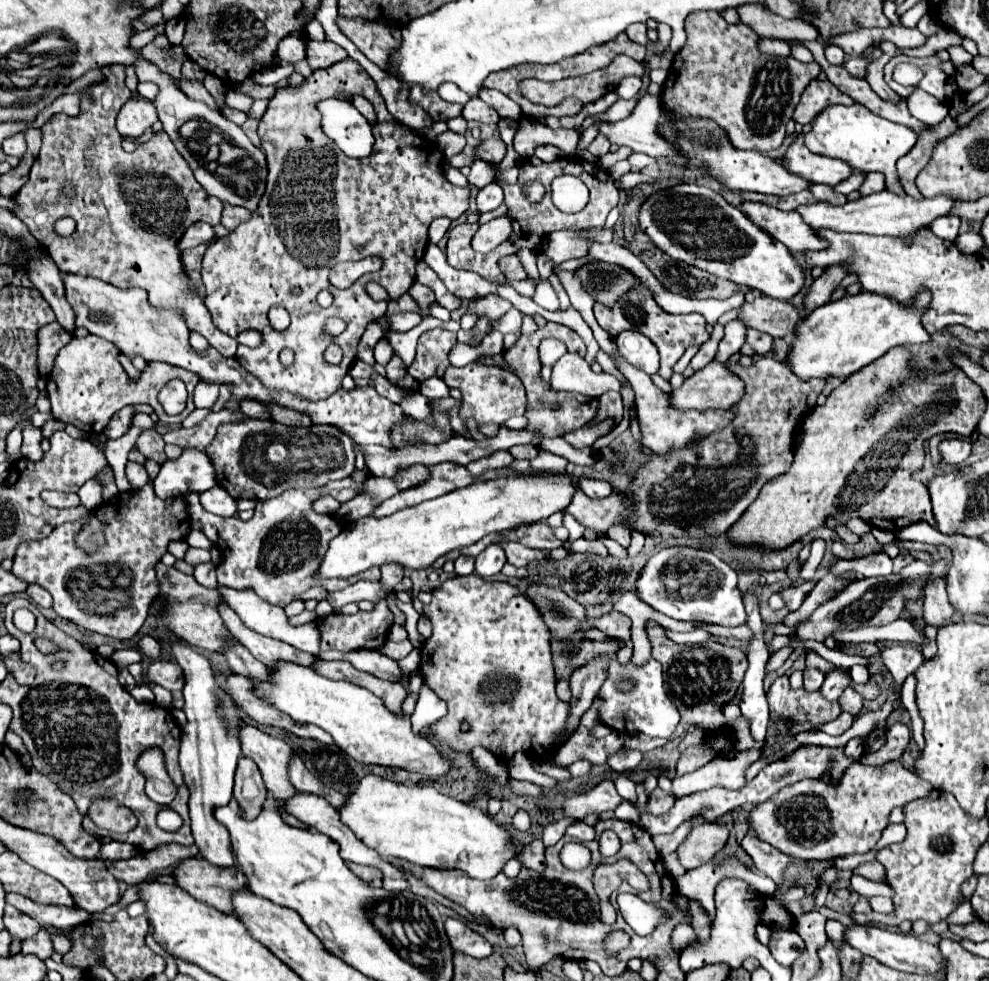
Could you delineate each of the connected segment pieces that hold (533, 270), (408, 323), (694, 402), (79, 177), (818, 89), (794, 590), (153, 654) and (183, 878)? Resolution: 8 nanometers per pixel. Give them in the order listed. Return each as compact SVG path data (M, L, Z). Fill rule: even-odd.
M524 248L524 250L518 252L518 258L520 258L524 270L528 272L528 276L538 282L538 280L540 280L540 272L538 272L538 268L536 268L536 256L534 256L528 248Z
M398 312L398 314L384 314L386 322L388 322L388 330L390 332L408 332L414 326L420 324L420 316L416 312Z
M712 360L672 392L670 406L678 406L680 410L728 410L742 394L744 382L728 370L728 364Z
M104 66L100 72L104 80L92 84L88 90L82 92L80 114L76 118L68 114L56 114L42 126L40 154L30 170L30 180L14 196L16 206L12 208L12 214L18 216L28 226L30 234L46 246L48 256L62 272L94 276L118 288L144 288L152 306L180 308L190 330L200 332L222 356L234 358L238 342L214 326L204 300L198 296L196 286L184 272L182 252L176 246L180 234L184 234L184 230L192 222L208 222L212 226L220 224L222 202L216 196L208 194L196 182L188 162L182 158L182 154L176 150L164 130L138 146L134 154L122 150L120 134L116 130L116 114L120 112L122 104L132 96L132 92L124 84L126 66ZM66 184L72 184L76 190L72 198L62 194L62 188ZM64 216L76 222L76 230L70 236L60 236L54 230L56 220Z
M812 80L802 96L806 96L806 110L794 112L794 122L798 124L810 124L828 106L854 104L854 100L842 94L830 80Z
M810 580L810 582L804 582L804 584L800 584L800 586L784 588L780 594L782 594L782 598L784 598L784 602L786 602L788 608L798 610L798 608L802 606L804 598L814 590L814 586L816 586L816 580Z
M144 636L144 638L140 640L138 648L140 648L140 652L142 652L144 656L148 656L150 660L156 660L156 658L160 656L160 644L158 644L154 638L150 638L150 636Z
M198 858L182 860L174 870L174 880L196 900L210 904L226 914L234 914L234 890L248 890L248 880L238 866L220 868Z

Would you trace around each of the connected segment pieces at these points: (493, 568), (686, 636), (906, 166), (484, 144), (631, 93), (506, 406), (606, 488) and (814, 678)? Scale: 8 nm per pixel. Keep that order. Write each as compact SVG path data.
M490 544L484 552L480 552L474 558L474 570L480 578L492 578L502 570L504 562L506 562L504 550L498 544Z
M700 628L688 632L673 632L670 630L666 630L666 632L667 637L674 640L676 644L700 644L700 642L706 642L710 638L710 634L706 630L700 630Z
M946 116L936 126L924 126L916 146L904 158L900 158L900 162L896 164L898 166L898 180L900 180L900 184L902 184L902 188L904 188L904 192L908 196L920 198L920 192L918 192L918 188L914 184L918 172L930 162L936 144L940 140L948 138L950 134L954 134L958 128L960 128L958 122L954 118L950 118L950 116Z
M488 138L488 140L480 140L474 146L474 154L476 158L490 162L490 164L500 164L506 156L506 144L500 138Z
M624 76L616 88L618 98L634 98L642 88L642 78L638 76Z
M472 362L468 366L456 368L448 366L444 374L444 382L448 388L458 388L462 392L462 408L460 408L460 418L466 422L468 418L474 418L478 424L488 424L488 422L504 422L510 416L524 414L526 410L526 390L520 378L514 374L494 368L494 366L480 366L478 362Z
M580 478L580 488L588 498L606 498L614 492L614 488L608 482L594 478Z
M806 668L806 670L804 670L804 688L806 688L808 692L820 690L822 682L824 682L824 674L820 674L818 670L812 670L812 668Z

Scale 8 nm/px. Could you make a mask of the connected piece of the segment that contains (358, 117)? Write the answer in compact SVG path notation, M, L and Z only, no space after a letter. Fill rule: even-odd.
M324 100L318 104L322 112L322 128L340 150L350 158L366 158L372 154L374 136L370 122L344 100Z

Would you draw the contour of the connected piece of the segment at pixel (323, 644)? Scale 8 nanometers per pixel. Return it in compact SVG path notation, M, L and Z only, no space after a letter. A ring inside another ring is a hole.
M386 600L376 602L376 608L372 612L356 612L352 616L344 614L330 614L322 620L318 620L320 630L320 650L340 650L340 652L352 652L352 650L376 650L386 642L388 628L392 626L392 612L388 610Z

